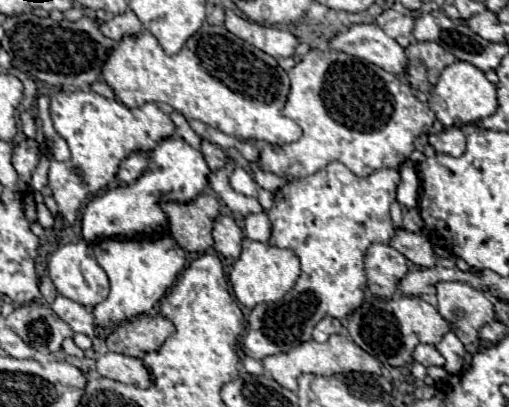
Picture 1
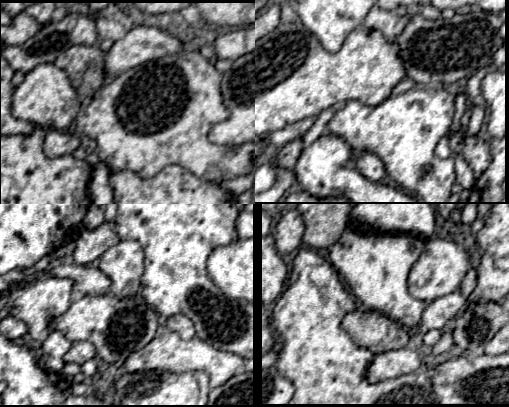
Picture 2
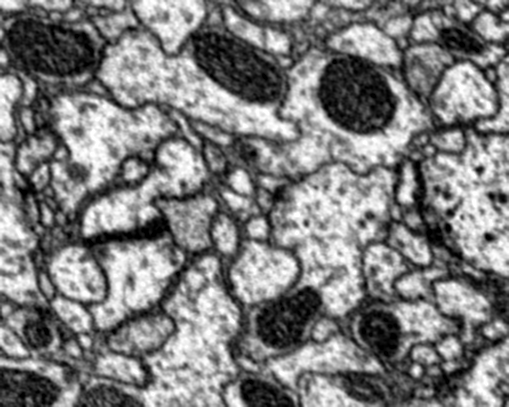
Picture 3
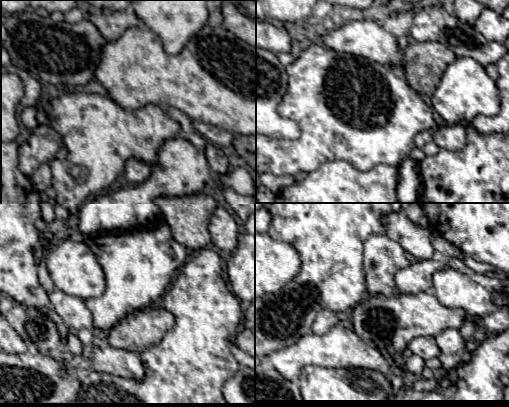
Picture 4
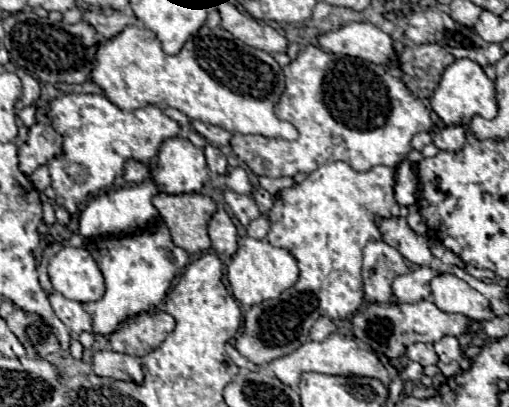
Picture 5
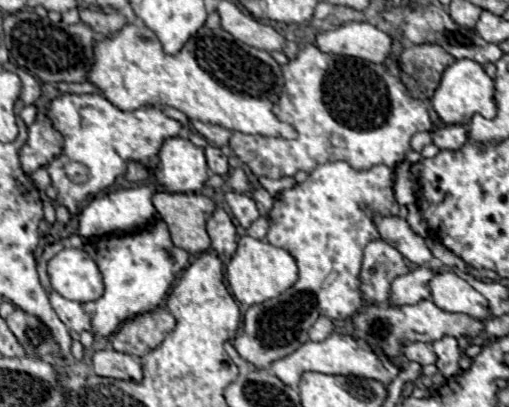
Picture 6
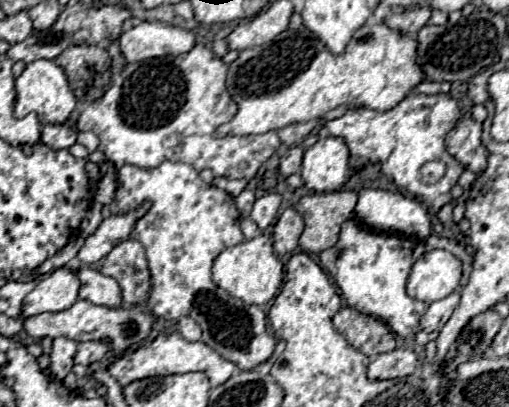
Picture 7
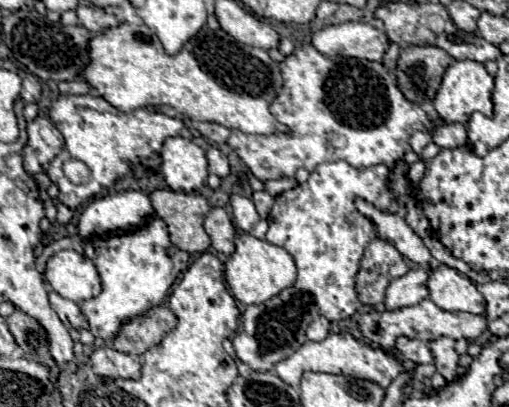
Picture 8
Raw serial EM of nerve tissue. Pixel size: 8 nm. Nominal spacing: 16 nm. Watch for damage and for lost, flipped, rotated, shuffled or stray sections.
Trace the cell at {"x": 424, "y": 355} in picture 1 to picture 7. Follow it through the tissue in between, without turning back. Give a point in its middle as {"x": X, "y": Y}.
{"x": 90, "y": 352}

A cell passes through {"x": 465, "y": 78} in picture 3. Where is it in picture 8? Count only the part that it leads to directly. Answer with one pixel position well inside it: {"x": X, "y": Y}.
{"x": 466, "y": 89}

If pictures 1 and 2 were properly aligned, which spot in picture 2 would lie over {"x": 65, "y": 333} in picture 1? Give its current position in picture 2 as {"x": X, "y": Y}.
{"x": 450, "y": 329}

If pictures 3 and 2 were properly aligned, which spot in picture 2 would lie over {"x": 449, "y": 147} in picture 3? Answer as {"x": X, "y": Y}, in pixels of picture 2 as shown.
{"x": 60, "y": 150}

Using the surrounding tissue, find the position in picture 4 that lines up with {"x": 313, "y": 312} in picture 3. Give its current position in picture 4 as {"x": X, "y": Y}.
{"x": 314, "y": 305}

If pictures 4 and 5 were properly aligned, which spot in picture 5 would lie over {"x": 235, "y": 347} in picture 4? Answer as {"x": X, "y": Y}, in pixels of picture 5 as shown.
{"x": 236, "y": 351}

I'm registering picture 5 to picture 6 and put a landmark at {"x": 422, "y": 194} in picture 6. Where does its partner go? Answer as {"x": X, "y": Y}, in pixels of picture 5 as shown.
{"x": 422, "y": 194}

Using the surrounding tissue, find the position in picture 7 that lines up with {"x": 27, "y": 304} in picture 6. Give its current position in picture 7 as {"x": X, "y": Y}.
{"x": 481, "y": 304}

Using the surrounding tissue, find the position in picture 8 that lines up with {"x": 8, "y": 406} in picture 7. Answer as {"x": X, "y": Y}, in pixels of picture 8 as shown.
{"x": 500, "y": 406}

